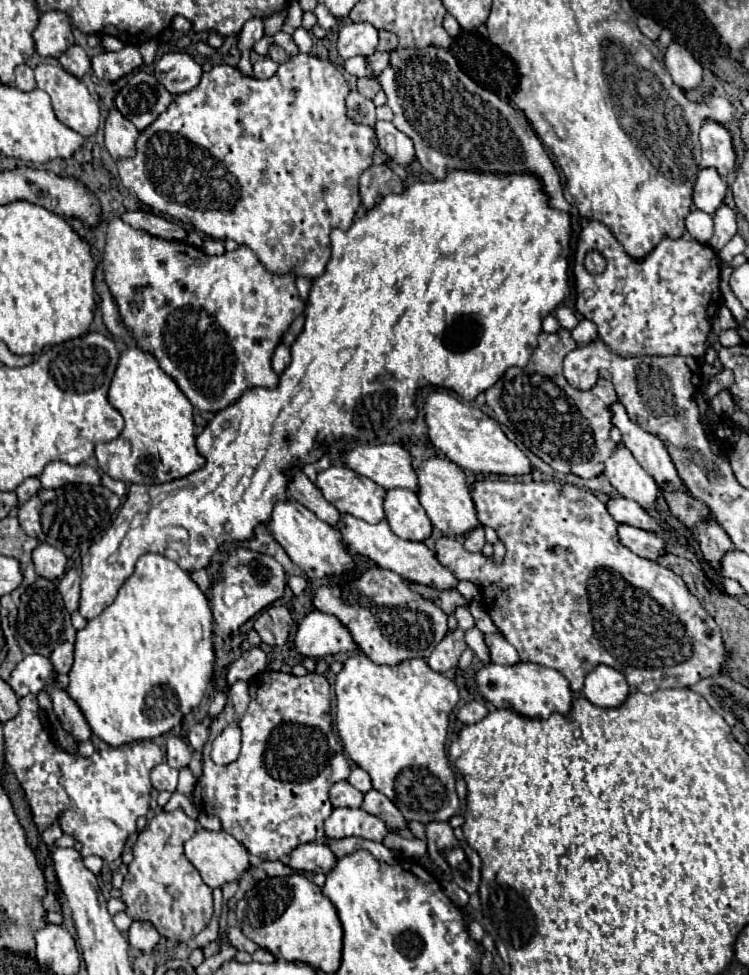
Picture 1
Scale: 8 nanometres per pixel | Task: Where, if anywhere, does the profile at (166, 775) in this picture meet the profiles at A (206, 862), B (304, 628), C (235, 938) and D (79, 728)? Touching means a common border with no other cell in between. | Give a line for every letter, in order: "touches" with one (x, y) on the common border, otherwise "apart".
A: apart
B: apart
C: apart
D: apart

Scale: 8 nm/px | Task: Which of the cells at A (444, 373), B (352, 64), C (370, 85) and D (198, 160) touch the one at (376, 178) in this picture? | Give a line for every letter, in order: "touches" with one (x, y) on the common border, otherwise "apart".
A: touches (387, 195)
B: apart
C: apart
D: touches (358, 184)

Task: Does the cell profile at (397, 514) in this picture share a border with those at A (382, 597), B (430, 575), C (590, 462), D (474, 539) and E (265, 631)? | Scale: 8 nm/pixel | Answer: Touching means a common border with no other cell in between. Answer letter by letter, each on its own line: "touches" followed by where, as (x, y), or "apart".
A: apart
B: touches (398, 535)
C: apart
D: apart
E: apart

